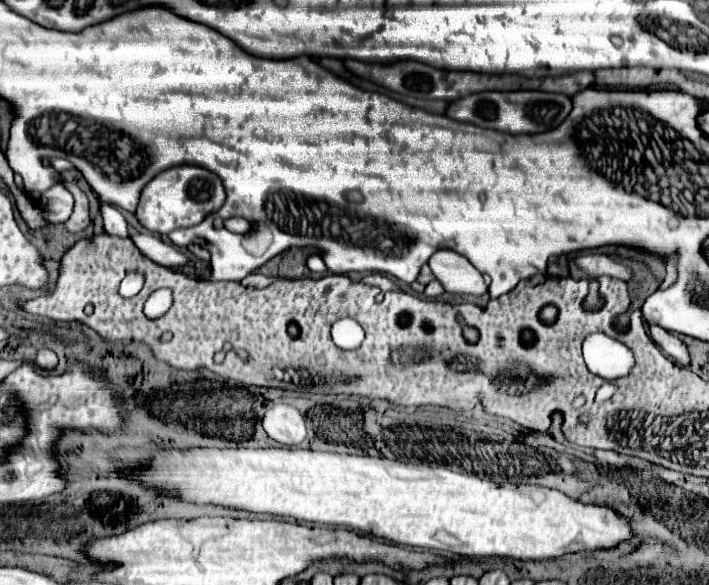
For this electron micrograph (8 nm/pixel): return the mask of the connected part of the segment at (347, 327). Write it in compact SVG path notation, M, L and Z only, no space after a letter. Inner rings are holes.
M344 318L332 326L332 340L344 350L352 350L358 348L358 344L362 342L362 332L358 330L358 324L354 320Z

